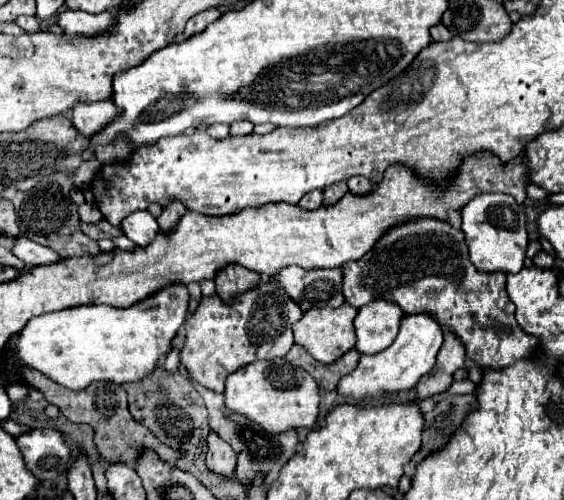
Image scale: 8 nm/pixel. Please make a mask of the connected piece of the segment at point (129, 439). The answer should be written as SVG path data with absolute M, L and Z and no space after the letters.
M22 371L24 381L42 391L46 401L60 407L60 411L64 413L66 419L74 421L74 423L88 423L94 429L94 445L98 449L98 455L108 461L108 463L126 463L126 465L134 465L136 457L138 457L138 447L148 447L152 451L158 453L158 457L170 465L174 465L180 457L184 457L184 451L166 447L162 441L158 441L146 427L142 427L140 423L134 421L134 417L128 411L128 403L126 403L126 391L120 385L114 383L92 383L88 389L84 391L68 391L66 387L60 387L58 383L46 379L44 375L40 375L38 371Z

